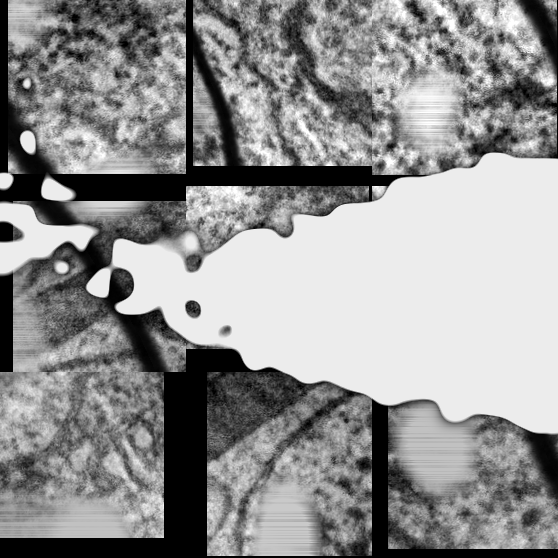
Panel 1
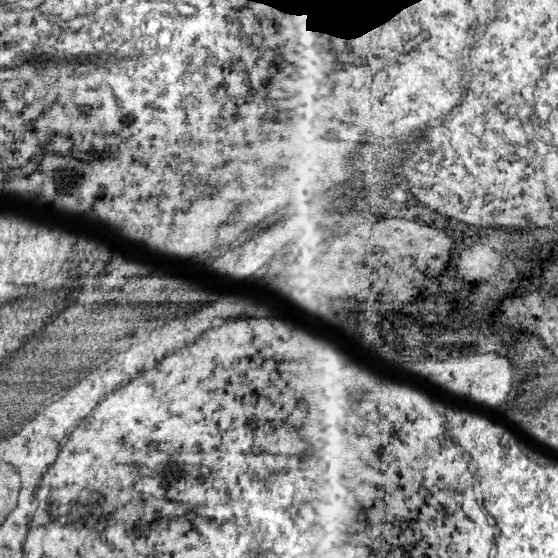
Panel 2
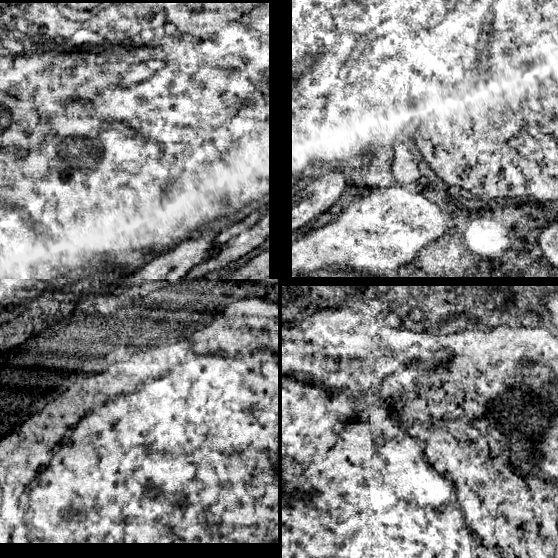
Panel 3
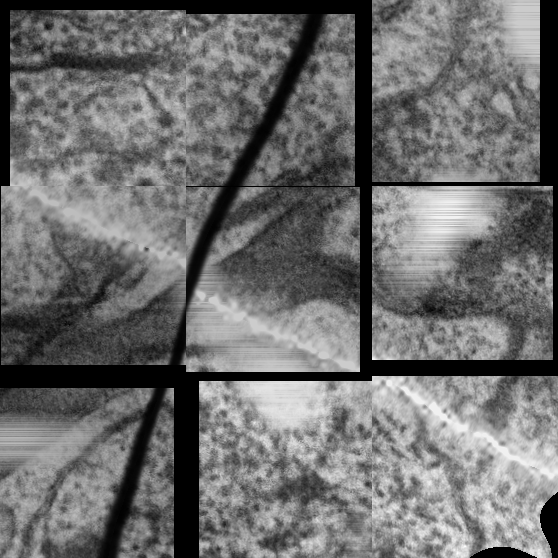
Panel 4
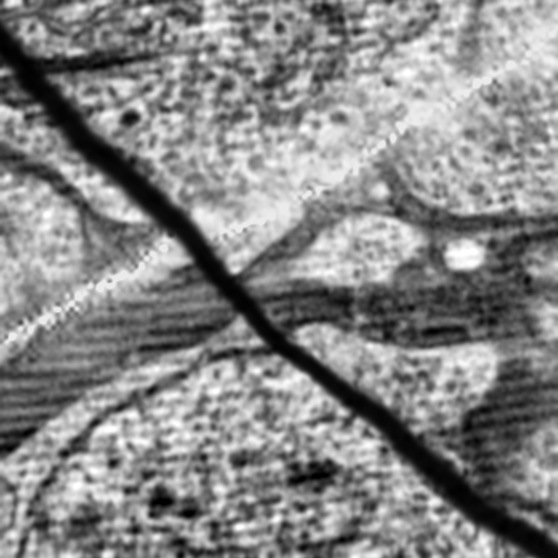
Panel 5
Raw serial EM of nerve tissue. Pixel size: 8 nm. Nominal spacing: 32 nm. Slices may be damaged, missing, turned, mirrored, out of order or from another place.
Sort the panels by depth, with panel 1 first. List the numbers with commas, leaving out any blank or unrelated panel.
1, 4, 2, 5, 3

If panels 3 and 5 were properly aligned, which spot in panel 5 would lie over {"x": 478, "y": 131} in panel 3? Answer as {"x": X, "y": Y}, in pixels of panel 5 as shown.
{"x": 456, "y": 147}

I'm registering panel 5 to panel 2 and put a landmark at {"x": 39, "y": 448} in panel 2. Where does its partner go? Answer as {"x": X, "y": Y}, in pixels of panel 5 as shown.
{"x": 35, "y": 466}

